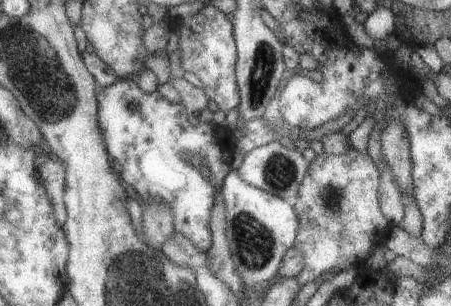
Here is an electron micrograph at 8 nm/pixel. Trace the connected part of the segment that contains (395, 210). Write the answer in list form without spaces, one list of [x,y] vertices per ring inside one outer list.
[[[387,170],[379,175],[378,203],[382,215],[389,221],[390,226],[398,226],[404,217],[404,197],[398,191],[392,176]]]

